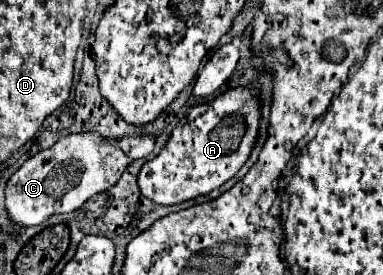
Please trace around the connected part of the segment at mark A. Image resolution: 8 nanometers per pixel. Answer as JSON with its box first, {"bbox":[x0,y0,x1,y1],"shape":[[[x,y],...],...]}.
{"bbox":[138,87,262,205],"shape":[[[234,87],[224,91],[210,103],[206,113],[192,121],[184,119],[178,123],[166,147],[154,159],[144,163],[138,175],[140,191],[154,203],[176,205],[224,185],[240,171],[256,147],[260,119],[262,113],[258,89]]]}

